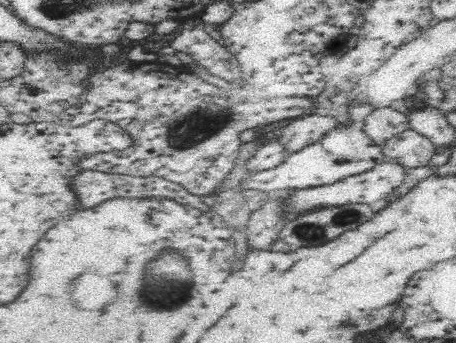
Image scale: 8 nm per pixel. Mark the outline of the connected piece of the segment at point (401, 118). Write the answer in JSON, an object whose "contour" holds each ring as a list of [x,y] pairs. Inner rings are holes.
{"contour":[[[382,107],[374,109],[365,122],[365,134],[370,137],[378,146],[386,143],[407,131],[409,118],[401,108]]]}

